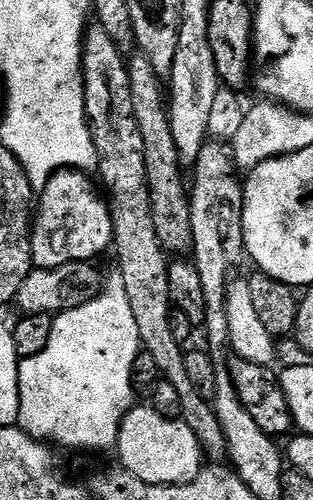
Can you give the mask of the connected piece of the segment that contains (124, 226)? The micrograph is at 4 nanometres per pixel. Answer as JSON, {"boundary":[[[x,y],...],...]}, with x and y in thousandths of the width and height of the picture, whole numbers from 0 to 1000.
{"boundary":[[[313,44],[294,46],[265,66],[265,176],[278,246],[291,250],[291,274],[316,310],[310,352],[342,374],[364,460],[361,504],[380,510],[374,550],[393,558],[393,578],[425,612],[425,636],[438,644],[454,702],[489,708],[511,754],[537,760],[578,794],[578,838],[629,868],[677,922],[712,924],[732,902],[719,860],[693,844],[677,802],[645,792],[617,772],[591,742],[591,696],[553,676],[546,650],[550,612],[540,596],[537,506],[524,504],[482,410],[482,374],[463,340],[463,284],[450,278],[450,252],[438,252],[438,228],[425,228],[425,180],[412,172],[409,114],[380,86]]]}

